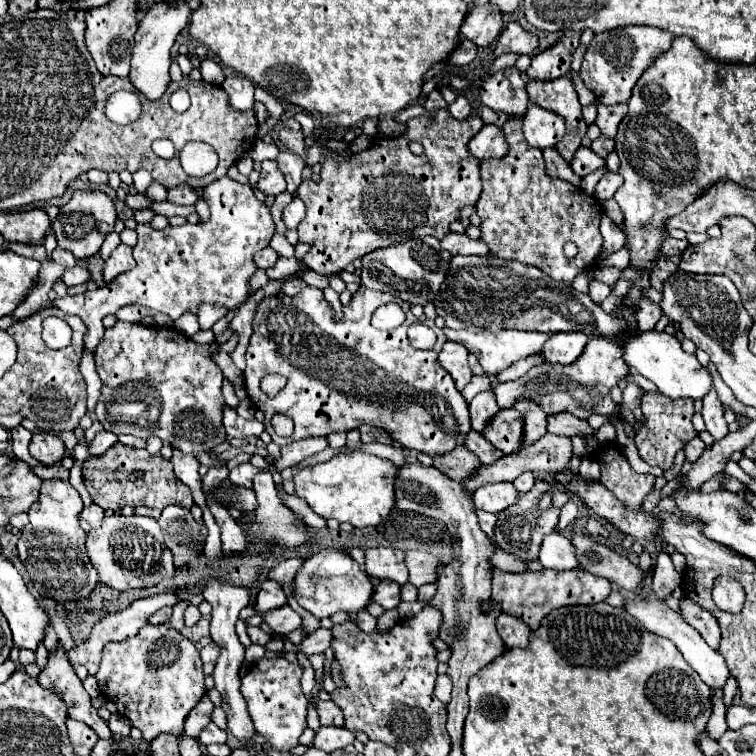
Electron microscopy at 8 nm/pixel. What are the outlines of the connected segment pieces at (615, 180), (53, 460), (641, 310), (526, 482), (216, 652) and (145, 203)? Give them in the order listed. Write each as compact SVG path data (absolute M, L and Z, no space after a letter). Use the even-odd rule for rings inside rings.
M608 172L596 184L596 198L600 198L600 200L612 198L614 192L620 188L620 184L622 184L622 176L618 172Z
M34 432L32 444L30 444L30 454L36 460L40 460L42 464L52 466L52 464L58 464L64 458L66 448L64 448L64 442L56 434Z
M642 300L638 304L638 310L636 310L636 318L638 318L638 328L642 332L648 332L648 330L654 330L658 318L662 316L660 312L660 306L650 302L650 300Z
M524 472L513 484L520 492L528 492L534 486L534 472Z
M210 642L208 646L204 646L200 650L200 656L202 656L202 662L204 662L204 674L212 674L214 664L220 656L220 648L216 648L216 642Z
M128 194L128 198L126 198L126 204L132 208L132 210L136 210L136 208L150 208L152 204L154 204L154 200L152 198L148 198L146 194Z

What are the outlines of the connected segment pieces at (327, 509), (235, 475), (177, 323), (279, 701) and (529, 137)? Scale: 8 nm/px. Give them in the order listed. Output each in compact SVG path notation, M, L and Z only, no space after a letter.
M336 454L324 464L304 468L294 474L296 496L304 498L308 506L322 518L336 518L338 522L350 522L356 528L380 524L394 506L394 476L398 466L390 460L364 454Z
M240 464L240 466L232 468L230 480L232 480L232 484L236 484L236 486L252 488L252 478L254 478L258 472L260 472L260 468L254 468L252 464Z
M186 312L186 314L182 314L178 320L174 320L174 328L176 328L178 332L182 332L184 336L194 336L194 334L200 330L196 316L190 314L190 312Z
M264 656L242 678L240 692L248 704L248 714L254 722L256 732L262 734L266 742L280 752L292 750L298 744L302 730L306 728L308 700L302 694L300 676L302 676L300 664L290 664L286 658Z
M536 104L528 106L528 112L522 116L522 122L524 138L534 148L554 146L564 136L564 118Z

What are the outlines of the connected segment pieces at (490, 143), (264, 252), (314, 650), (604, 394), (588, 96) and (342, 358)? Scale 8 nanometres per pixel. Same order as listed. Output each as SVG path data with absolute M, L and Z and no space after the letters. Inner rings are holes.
M484 124L482 130L470 140L470 152L478 160L486 158L502 158L508 152L508 142L504 140L504 132L496 124Z
M266 246L266 248L262 248L260 252L256 252L254 260L256 260L256 266L258 266L258 268L270 268L270 266L276 264L276 260L278 260L278 252L272 250L270 246Z
M318 628L316 632L312 632L302 644L292 644L292 642L286 642L284 644L284 650L278 654L278 656L284 656L286 652L302 652L304 656L314 656L314 654L322 654L328 646L330 646L330 640L332 640L332 632L326 630L326 628Z
M592 336L582 352L582 356L572 366L544 364L532 368L526 376L498 384L494 388L500 408L510 408L516 400L536 400L548 416L558 412L570 412L576 418L586 420L590 414L612 414L616 404L610 400L610 388L618 384L620 378L628 374L628 364L624 364L624 344L620 340L608 340L608 336Z
M572 70L572 72L570 72L570 76L572 76L572 82L574 82L574 86L576 86L576 92L578 92L578 96L580 96L582 106L586 106L586 104L590 104L590 102L596 102L594 92L592 92L592 90L588 90L588 88L586 88L586 84L582 84L584 80L580 80L580 74Z
M308 286L294 298L282 292L276 296L266 296L258 304L256 316L252 322L254 332L246 350L244 386L246 386L248 398L256 404L258 410L264 412L264 426L266 426L266 432L272 436L272 440L278 446L286 446L294 440L302 440L308 436L328 436L332 432L348 432L348 430L360 428L362 424L370 424L370 426L384 428L386 432L390 432L392 438L400 442L402 446L426 452L430 456L450 452L456 444L464 444L464 438L470 430L468 406L462 394L452 384L452 378L448 376L448 372L444 372L444 368L440 368L440 362L436 360L442 344L446 342L446 336L440 328L436 328L434 320L426 318L426 326L430 326L436 332L438 342L436 342L436 348L432 350L416 350L410 346L408 336L406 336L408 326L414 322L418 320L410 312L408 302L392 294L368 290L364 286L352 296L350 304L342 308L340 322L336 318L334 308L326 302L322 290L318 288ZM388 302L396 302L404 310L406 320L402 326L398 326L392 332L380 332L370 326L370 318L378 306L388 304ZM266 374L282 374L288 380L288 384L274 398L268 398L260 390L260 380ZM274 412L286 412L286 416L294 420L296 432L290 438L282 438L274 432L270 424L270 418Z

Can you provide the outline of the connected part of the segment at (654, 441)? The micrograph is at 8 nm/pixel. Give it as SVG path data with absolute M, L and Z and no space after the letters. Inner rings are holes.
M646 392L642 400L644 400L642 402L644 422L642 422L642 428L636 432L636 440L634 440L636 448L644 462L648 462L650 466L660 466L662 470L668 470L674 462L676 452L682 450L684 444L698 434L692 426L692 416L694 416L692 400L688 398L668 400L668 396L660 392Z

